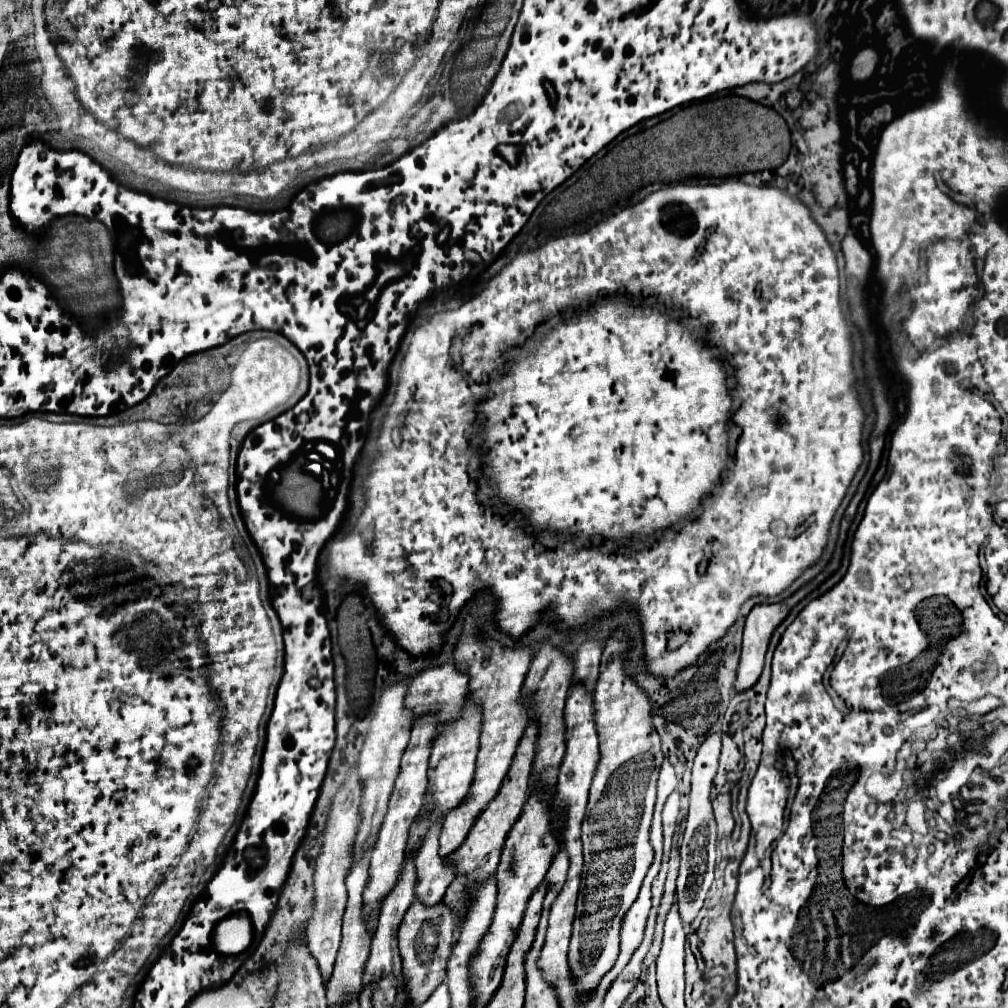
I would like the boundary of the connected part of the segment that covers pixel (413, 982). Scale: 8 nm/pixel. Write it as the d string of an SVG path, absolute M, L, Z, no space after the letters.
M413 902L405 912L405 918L399 926L399 950L403 958L403 978L407 984L409 1000L417 1006L425 1002L431 992L445 978L445 964L453 946L453 914L445 902L437 906L425 906L423 902Z

